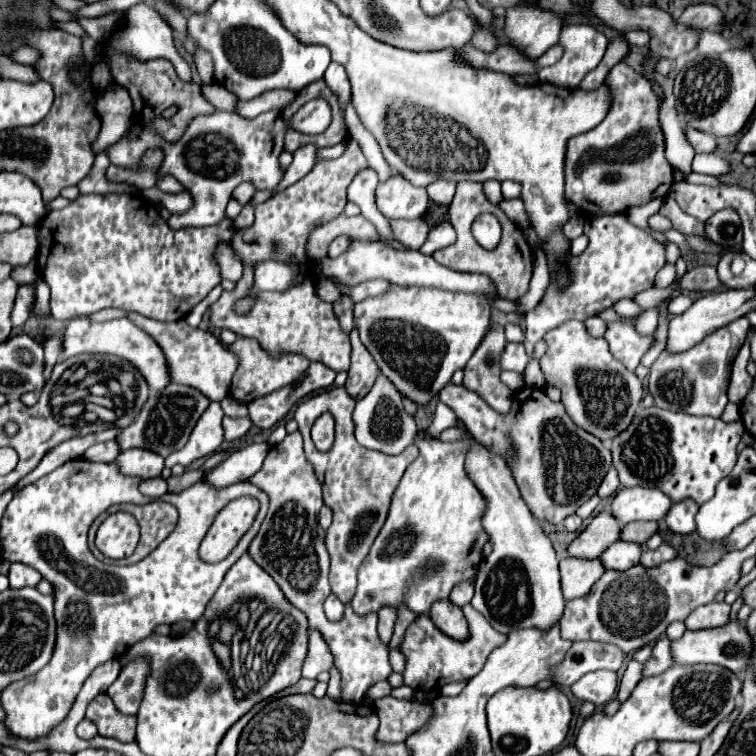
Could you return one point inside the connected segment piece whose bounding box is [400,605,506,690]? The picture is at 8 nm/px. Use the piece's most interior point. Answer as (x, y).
(434, 660)

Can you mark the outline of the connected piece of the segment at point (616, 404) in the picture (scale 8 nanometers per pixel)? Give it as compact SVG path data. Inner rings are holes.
M568 321L548 331L544 339L548 351L540 359L540 367L546 381L562 391L562 403L568 415L598 439L612 441L632 421L642 399L642 381L612 357L604 339L590 337L580 321Z

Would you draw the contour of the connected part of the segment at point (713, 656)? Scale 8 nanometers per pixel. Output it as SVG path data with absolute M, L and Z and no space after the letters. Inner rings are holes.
M730 621L716 629L702 629L702 631L686 631L682 639L672 641L672 655L674 661L680 665L696 665L696 663L714 663L720 667L728 667L732 673L744 671L752 661L754 639L748 633L746 625L740 621Z

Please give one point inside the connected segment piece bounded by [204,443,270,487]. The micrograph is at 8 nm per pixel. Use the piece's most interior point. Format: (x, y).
(246, 462)

